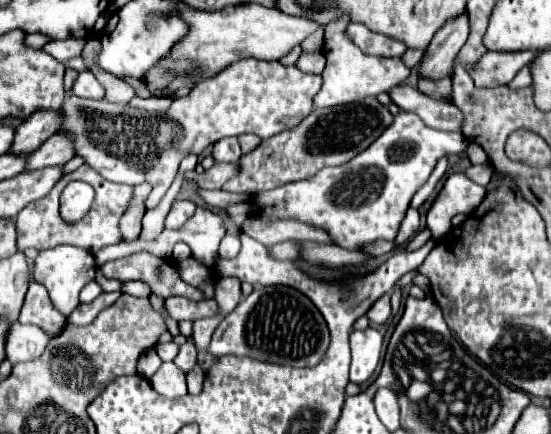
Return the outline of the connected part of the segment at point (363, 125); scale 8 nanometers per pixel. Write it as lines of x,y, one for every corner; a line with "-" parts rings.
367,97
361,103
347,103
331,109
315,109
295,129
277,133
261,141
261,145
251,153
243,155
239,159
239,175
227,181
223,189
237,193
261,193
291,181
313,177
323,167
343,165
351,161
355,155
359,155
363,149
367,149
379,137
379,133
383,133
383,129
391,125
391,121
393,115
375,97

